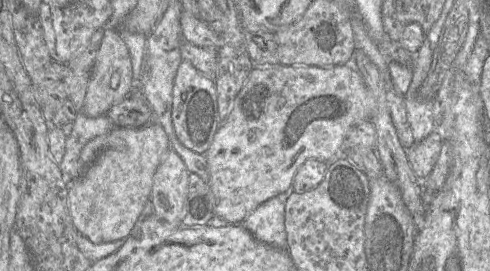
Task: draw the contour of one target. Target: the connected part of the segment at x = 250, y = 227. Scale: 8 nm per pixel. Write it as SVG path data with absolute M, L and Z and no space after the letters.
M279 197L261 203L244 219L242 225L257 240L287 251L285 202Z

